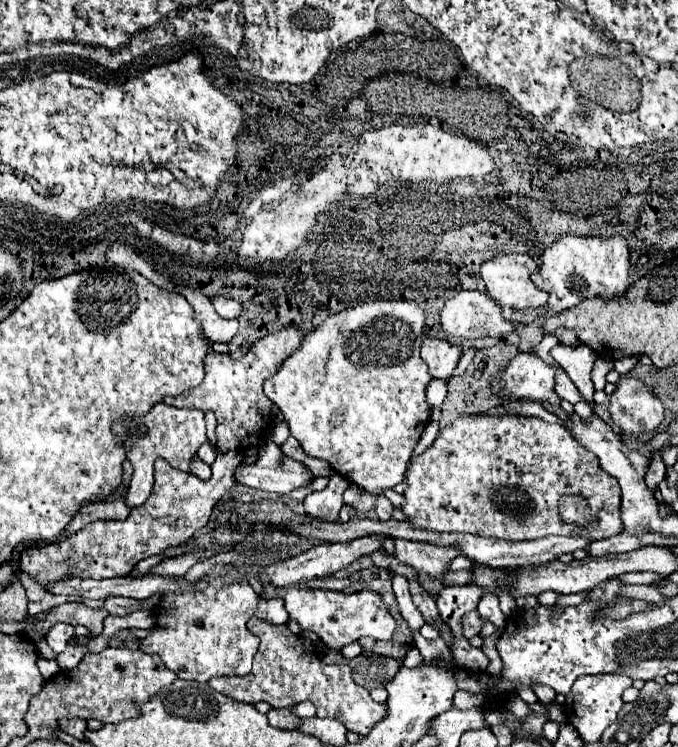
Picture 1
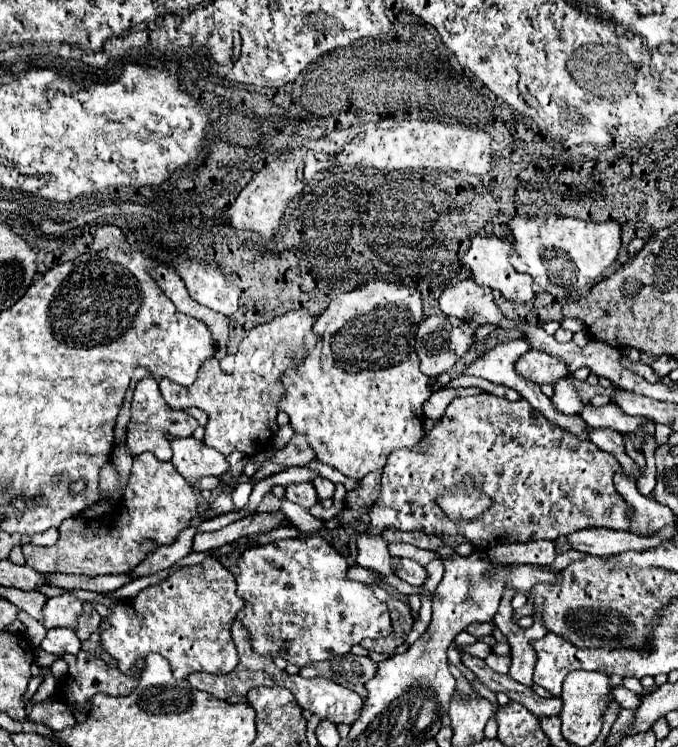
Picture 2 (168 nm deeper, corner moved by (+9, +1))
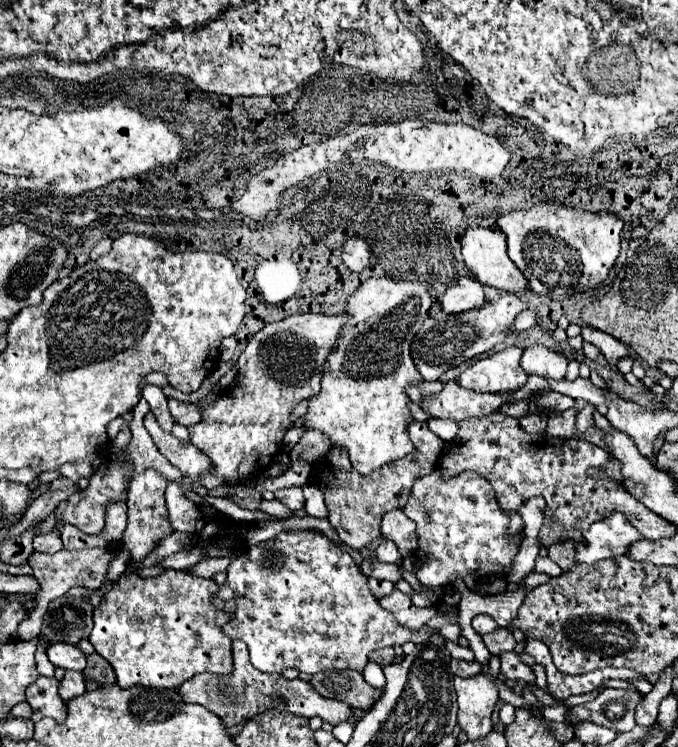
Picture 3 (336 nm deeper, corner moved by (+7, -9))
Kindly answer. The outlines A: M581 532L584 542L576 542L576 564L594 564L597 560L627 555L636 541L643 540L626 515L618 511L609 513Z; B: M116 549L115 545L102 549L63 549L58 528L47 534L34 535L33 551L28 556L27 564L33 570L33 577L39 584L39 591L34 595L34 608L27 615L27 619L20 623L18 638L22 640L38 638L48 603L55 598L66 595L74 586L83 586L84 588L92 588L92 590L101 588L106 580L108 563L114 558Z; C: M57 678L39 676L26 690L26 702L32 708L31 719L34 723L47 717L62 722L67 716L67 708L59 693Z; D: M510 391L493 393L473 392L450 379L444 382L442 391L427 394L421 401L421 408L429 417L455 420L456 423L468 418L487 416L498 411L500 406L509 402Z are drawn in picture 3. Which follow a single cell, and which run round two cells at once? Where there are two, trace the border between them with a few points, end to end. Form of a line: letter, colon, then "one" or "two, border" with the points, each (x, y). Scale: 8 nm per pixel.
A: one
B: two, border (62, 549), (60, 548), (51, 553), (33, 551)
C: one
D: one

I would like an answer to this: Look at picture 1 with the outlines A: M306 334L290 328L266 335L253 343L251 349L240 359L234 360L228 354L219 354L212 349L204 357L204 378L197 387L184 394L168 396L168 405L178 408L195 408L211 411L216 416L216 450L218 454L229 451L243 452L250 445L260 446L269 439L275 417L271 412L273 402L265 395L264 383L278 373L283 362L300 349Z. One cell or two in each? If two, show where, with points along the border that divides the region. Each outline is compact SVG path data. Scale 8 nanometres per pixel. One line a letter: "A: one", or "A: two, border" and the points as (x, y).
A: one

